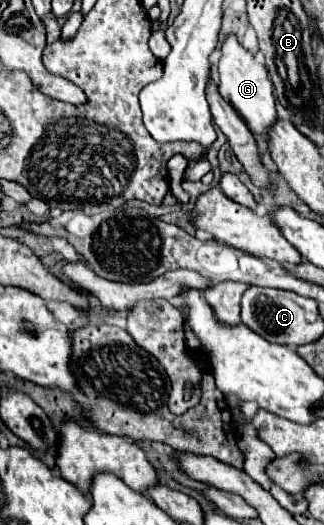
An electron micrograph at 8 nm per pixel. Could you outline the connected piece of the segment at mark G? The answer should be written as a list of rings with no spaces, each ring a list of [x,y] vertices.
[[[228,34],[226,40],[222,42],[222,56],[218,62],[218,92],[224,100],[228,100],[238,114],[244,118],[246,126],[254,134],[266,136],[268,126],[276,120],[276,108],[274,108],[274,86],[268,78],[266,66],[254,62],[254,56],[238,42],[234,34]]]

